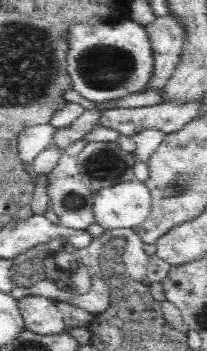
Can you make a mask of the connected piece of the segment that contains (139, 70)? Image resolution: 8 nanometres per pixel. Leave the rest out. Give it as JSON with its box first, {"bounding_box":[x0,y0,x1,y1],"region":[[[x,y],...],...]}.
{"bounding_box":[66,19,153,104],"region":[[[124,19],[97,24],[86,20],[70,23],[66,30],[66,43],[70,88],[81,98],[101,104],[145,90],[153,72],[153,55],[147,31],[138,22]]]}

